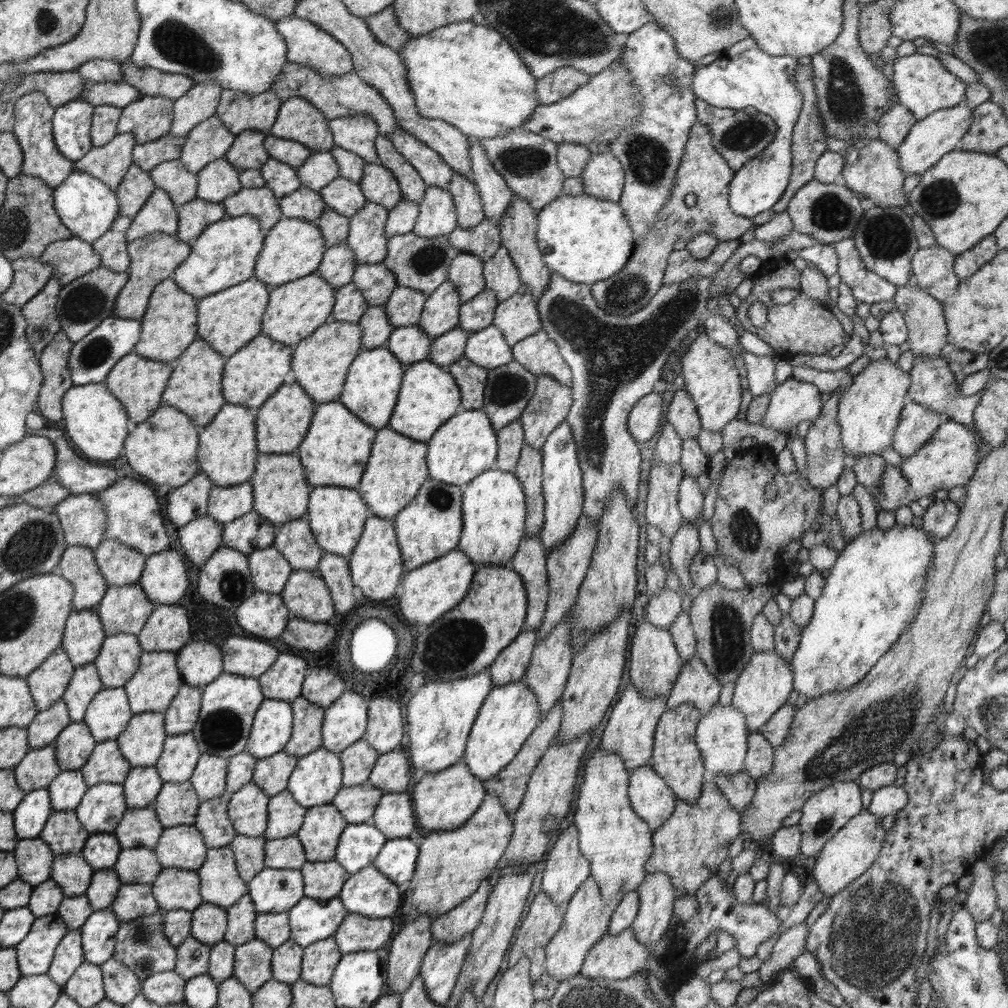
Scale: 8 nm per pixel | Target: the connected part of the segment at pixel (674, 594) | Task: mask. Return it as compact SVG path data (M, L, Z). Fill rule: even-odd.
M664 589L654 598L649 598L645 621L658 628L669 630L682 610L682 594L677 590Z

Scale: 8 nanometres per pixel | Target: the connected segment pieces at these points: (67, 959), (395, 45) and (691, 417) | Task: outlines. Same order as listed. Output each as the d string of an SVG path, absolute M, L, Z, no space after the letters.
M81 929L70 930L58 943L47 975L63 987L84 961Z
M393 5L386 7L378 14L373 14L365 21L375 39L389 46L392 50L397 51L405 45L406 41L409 41L410 37L413 37L399 25L397 16L394 14Z
M685 388L673 389L672 392L674 395L667 409L666 420L682 440L696 439L702 426L694 401Z

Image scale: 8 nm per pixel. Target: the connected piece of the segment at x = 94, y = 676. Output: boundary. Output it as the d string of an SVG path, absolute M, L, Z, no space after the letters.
M93 663L75 667L61 699L66 703L71 722L83 722L92 698L103 689L97 668Z

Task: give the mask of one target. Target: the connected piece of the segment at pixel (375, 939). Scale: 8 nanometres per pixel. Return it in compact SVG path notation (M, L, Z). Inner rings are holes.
M348 913L333 934L342 953L363 950L382 953L382 946L392 940L394 922L390 917L370 918L358 913Z

